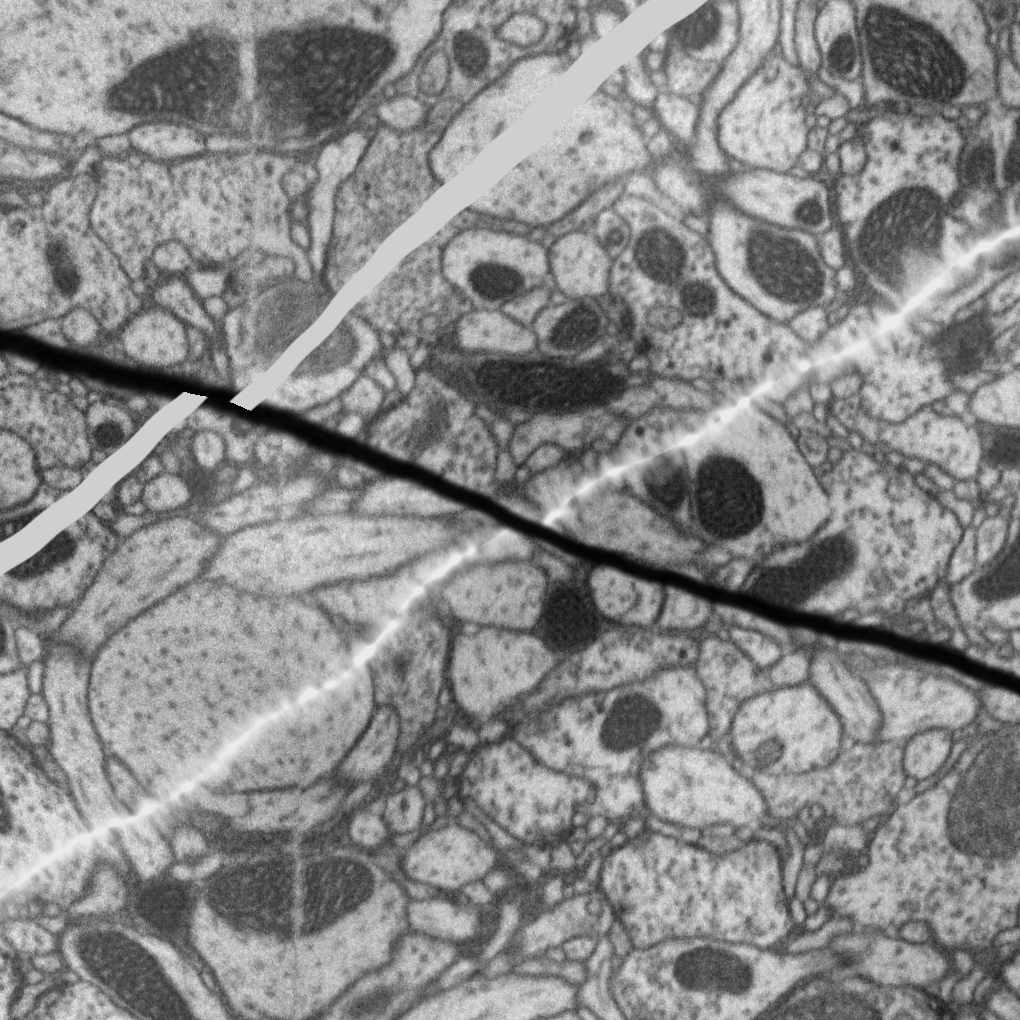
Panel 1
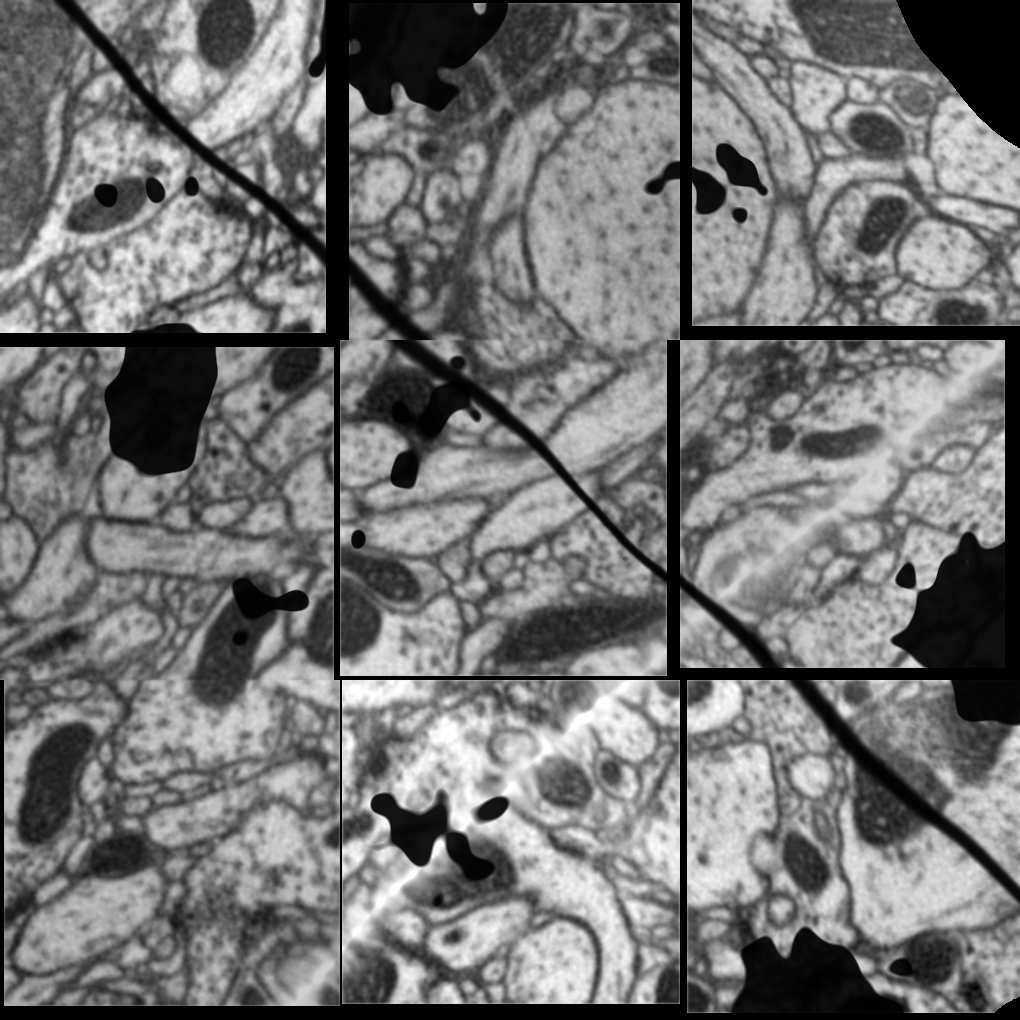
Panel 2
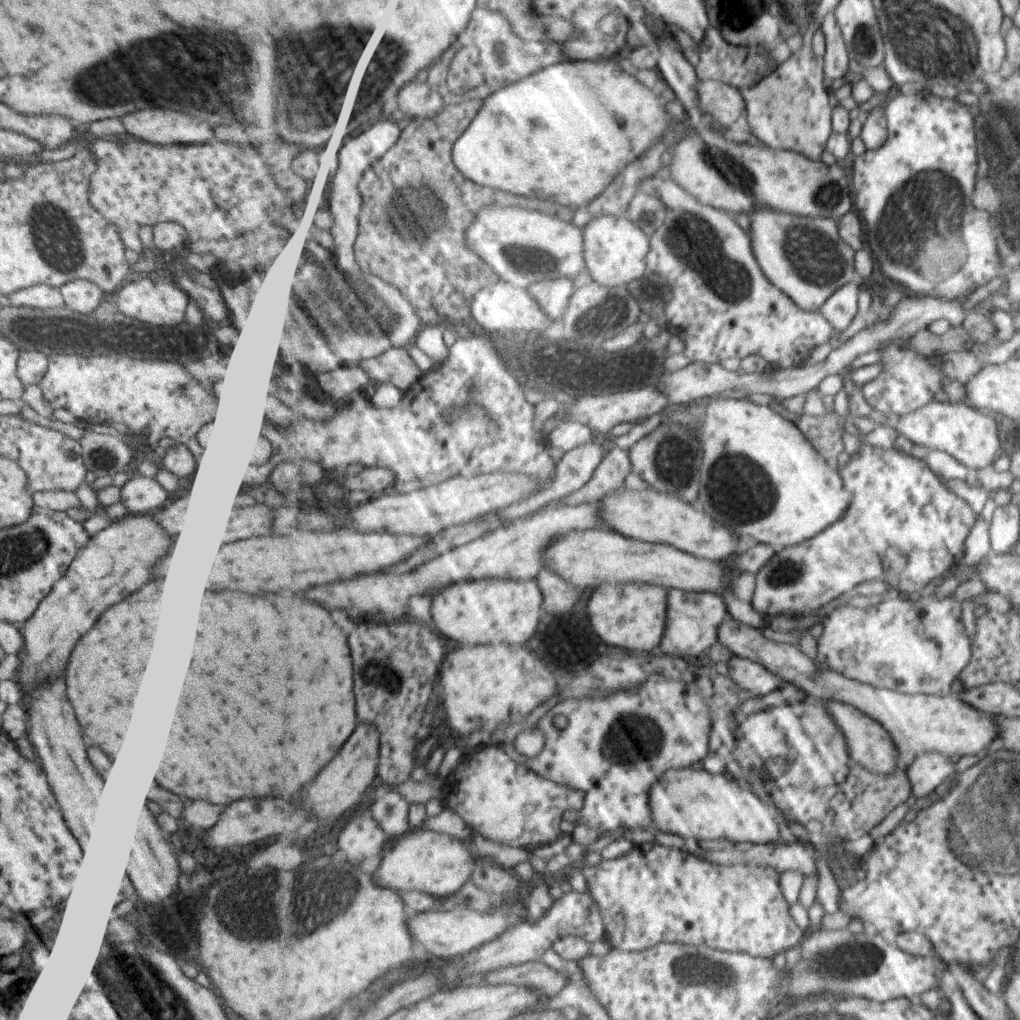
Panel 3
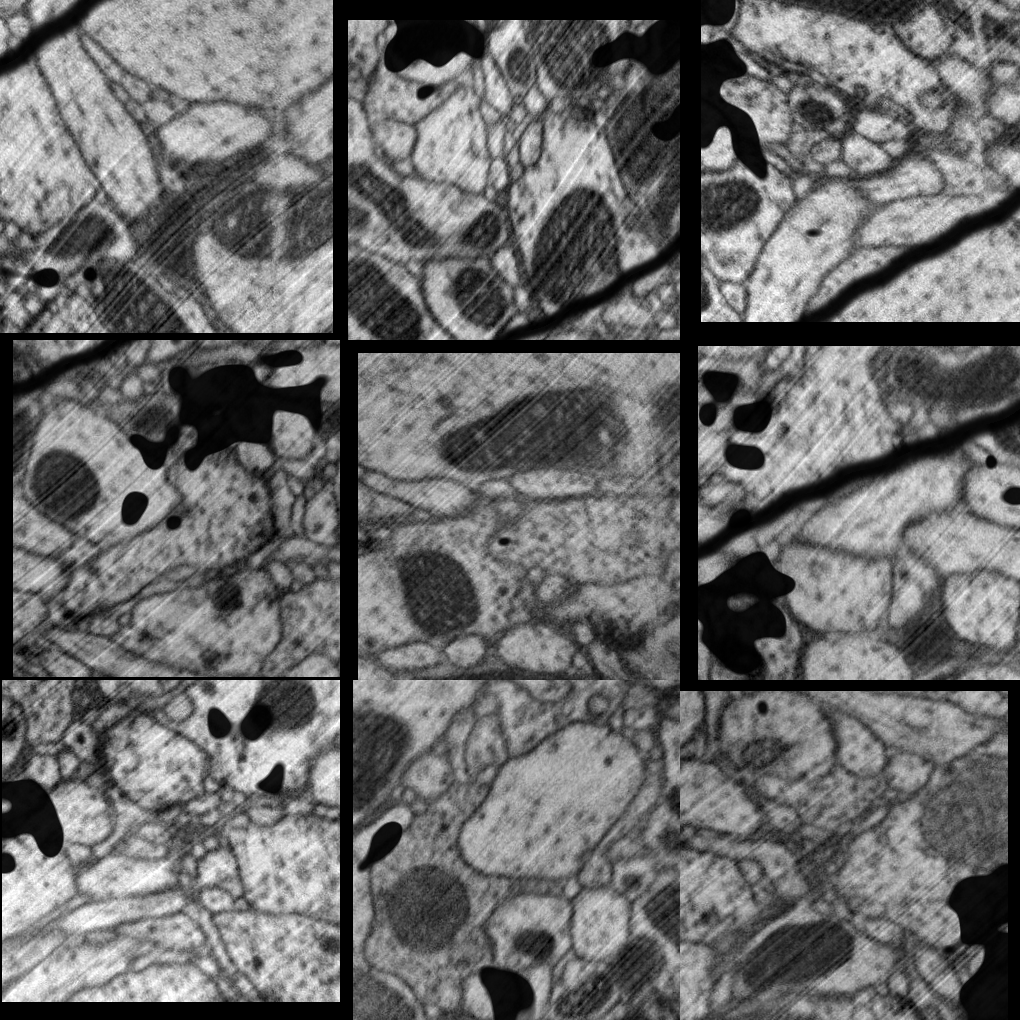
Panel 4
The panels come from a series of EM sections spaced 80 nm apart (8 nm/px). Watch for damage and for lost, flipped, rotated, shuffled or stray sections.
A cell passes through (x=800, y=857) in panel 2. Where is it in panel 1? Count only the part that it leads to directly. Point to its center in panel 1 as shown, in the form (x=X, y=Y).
(x=470, y=36)

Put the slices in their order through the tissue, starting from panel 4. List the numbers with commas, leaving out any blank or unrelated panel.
4, 3, 1, 2

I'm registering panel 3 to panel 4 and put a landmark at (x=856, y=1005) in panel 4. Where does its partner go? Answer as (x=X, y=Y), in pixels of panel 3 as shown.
(x=887, y=1015)

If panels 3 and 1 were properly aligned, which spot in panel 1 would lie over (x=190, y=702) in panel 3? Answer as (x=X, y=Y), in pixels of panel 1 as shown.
(x=178, y=705)

